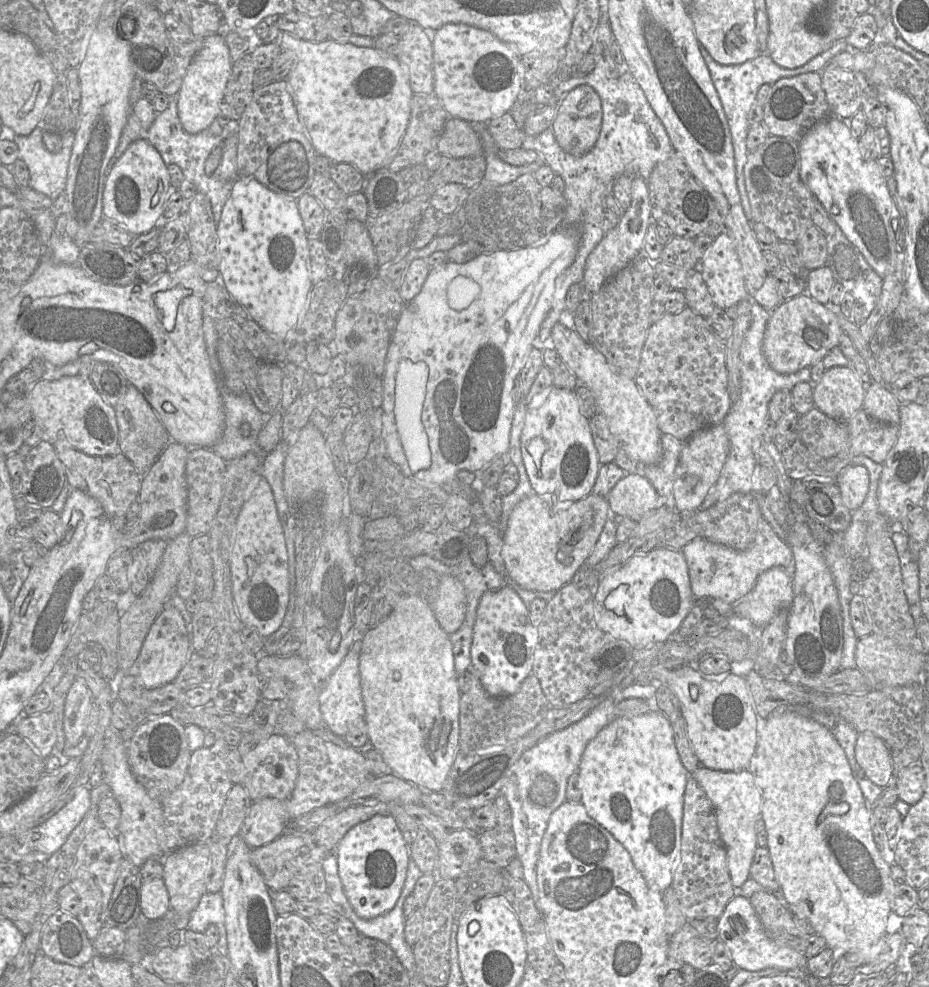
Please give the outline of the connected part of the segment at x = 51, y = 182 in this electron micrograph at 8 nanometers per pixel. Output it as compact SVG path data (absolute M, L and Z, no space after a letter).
M42 120L27 136L15 135L14 140L30 172L30 187L52 200L65 191L68 166L74 144L74 133L62 135L62 149L57 153L48 151L42 135L49 128Z

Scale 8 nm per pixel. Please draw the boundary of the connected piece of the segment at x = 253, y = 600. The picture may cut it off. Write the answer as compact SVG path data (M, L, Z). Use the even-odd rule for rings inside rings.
M263 477L243 504L237 518L231 548L231 580L233 600L243 624L255 629L264 638L275 633L282 623L290 599L288 552L272 489Z

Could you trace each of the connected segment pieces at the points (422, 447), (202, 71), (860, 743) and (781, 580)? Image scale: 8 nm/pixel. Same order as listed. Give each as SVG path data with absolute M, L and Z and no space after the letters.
M400 361L395 385L395 423L408 464L414 472L428 469L432 462L428 436L421 419L427 380L428 367L426 363Z
M213 34L207 37L194 56L178 93L177 111L182 127L187 133L197 134L206 130L216 119L232 65L230 51L223 36Z
M870 732L858 734L855 757L864 775L879 787L886 787L894 779L891 753L876 735Z
M773 567L763 572L751 592L732 607L734 614L764 628L778 612L788 610L792 601L792 576L783 567Z

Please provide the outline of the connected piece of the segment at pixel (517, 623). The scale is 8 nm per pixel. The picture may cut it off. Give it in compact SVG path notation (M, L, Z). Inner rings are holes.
M510 586L490 590L480 599L471 646L471 665L484 689L494 697L503 697L515 693L522 682L532 673L534 654L538 645L538 628L531 622L526 604Z

